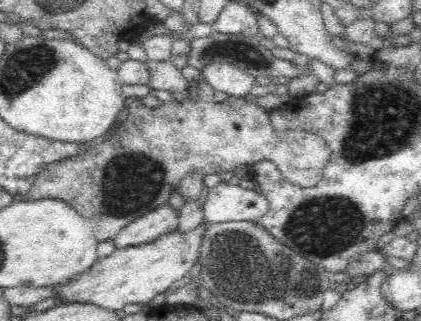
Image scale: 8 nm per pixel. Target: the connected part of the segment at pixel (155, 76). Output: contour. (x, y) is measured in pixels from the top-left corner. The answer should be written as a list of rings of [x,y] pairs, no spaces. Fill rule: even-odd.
[[[148,59],[145,62],[146,68],[150,71],[150,82],[147,84],[150,90],[163,90],[178,95],[188,91],[194,85],[182,76],[181,70],[175,68],[172,62],[157,62]]]

